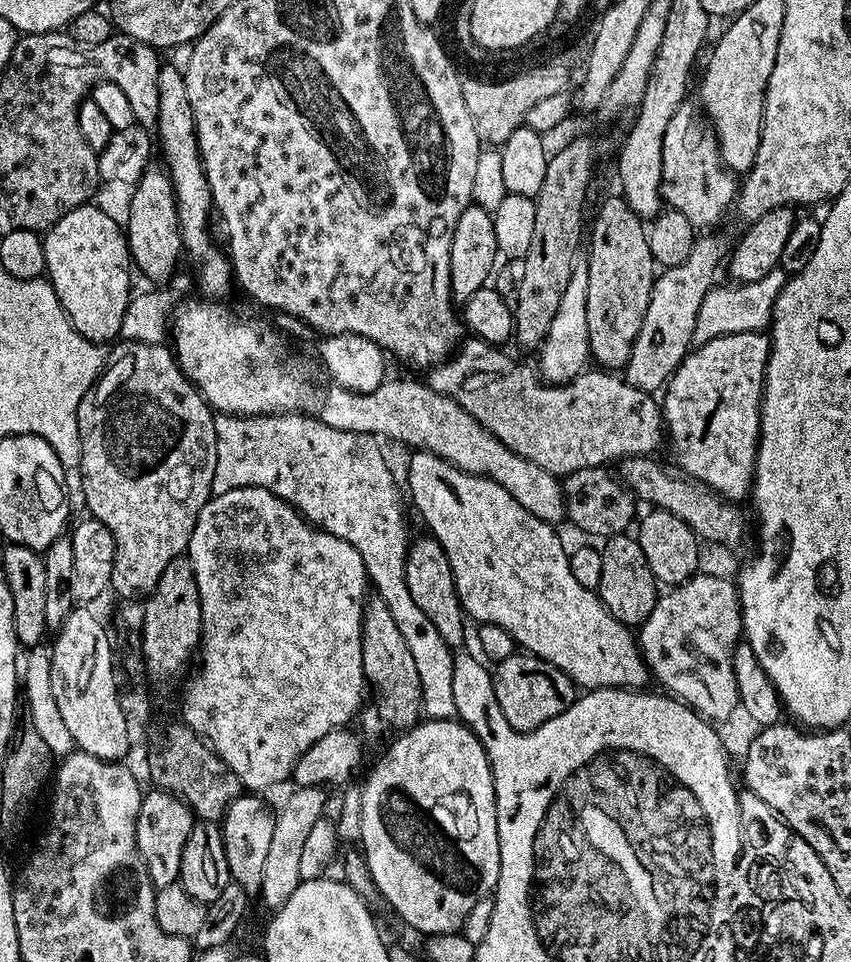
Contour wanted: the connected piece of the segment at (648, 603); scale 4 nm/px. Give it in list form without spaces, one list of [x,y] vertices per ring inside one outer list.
[[[621,534],[610,536],[603,541],[600,548],[602,558],[602,582],[598,589],[600,601],[606,606],[608,613],[618,622],[629,626],[639,626],[646,618],[650,618],[650,610],[654,610],[658,599],[658,585],[654,574],[650,574],[650,566],[646,566],[646,554],[642,554],[642,546],[635,535]]]

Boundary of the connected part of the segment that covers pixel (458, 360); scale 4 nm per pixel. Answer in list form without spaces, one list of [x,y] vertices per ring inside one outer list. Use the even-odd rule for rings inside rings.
[[[468,338],[457,347],[451,358],[427,373],[426,383],[438,394],[449,396],[454,402],[458,402],[458,406],[462,406],[466,414],[470,414],[483,428],[490,430],[490,434],[494,434],[498,442],[514,450],[514,454],[534,462],[534,466],[542,466],[558,478],[563,478],[574,470],[611,465],[611,460],[619,461],[633,456],[651,457],[655,453],[652,451],[659,444],[661,447],[666,436],[662,408],[653,393],[628,385],[625,379],[611,371],[595,371],[585,370],[566,384],[549,384],[541,380],[533,369],[531,372],[526,365],[511,360],[499,347],[488,344],[485,340]]]

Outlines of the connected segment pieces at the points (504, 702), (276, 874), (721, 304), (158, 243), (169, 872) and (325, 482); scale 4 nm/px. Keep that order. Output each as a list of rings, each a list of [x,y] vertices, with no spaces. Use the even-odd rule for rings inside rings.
[[[513,654],[510,658],[499,661],[494,668],[492,689],[506,714],[506,722],[515,732],[529,732],[562,714],[570,707],[578,695],[578,689],[570,677],[558,670],[550,662],[537,656]]]
[[[297,787],[295,791],[285,798],[284,809],[276,812],[274,835],[270,837],[270,851],[266,853],[266,867],[262,869],[258,895],[264,899],[264,904],[269,910],[282,907],[290,898],[290,894],[294,894],[294,890],[301,884],[298,865],[302,859],[306,837],[310,835],[314,822],[318,822],[325,815],[324,803],[327,802],[328,796],[323,787]]]
[[[778,267],[756,282],[714,286],[707,292],[702,307],[698,310],[698,318],[695,320],[693,334],[695,343],[701,345],[726,334],[765,329],[771,323],[773,304],[777,300],[787,277],[787,272]]]
[[[150,166],[142,174],[142,178],[131,189],[132,201],[128,204],[128,224],[126,220],[126,235],[128,238],[128,255],[131,263],[140,267],[144,276],[152,280],[168,280],[176,268],[180,256],[182,260],[182,245],[180,243],[180,227],[178,226],[178,210],[176,209],[176,195],[172,179],[167,171],[160,166]]]
[[[163,790],[151,791],[145,791],[140,797],[140,809],[136,819],[136,841],[138,842],[138,854],[142,854],[142,862],[150,874],[150,882],[157,890],[163,890],[179,881],[182,850],[186,846],[186,838],[190,838],[190,830],[194,823],[194,813],[183,800],[172,796],[169,792]]]
[[[220,414],[216,416],[216,437],[218,438],[218,466],[214,466],[213,493],[226,494],[226,490],[234,490],[235,488],[265,488],[270,490],[270,494],[274,494],[292,505],[308,523],[315,524],[323,528],[324,531],[342,538],[346,542],[350,542],[350,546],[354,546],[354,550],[358,550],[358,554],[362,554],[362,562],[368,571],[368,579],[375,595],[380,596],[382,602],[386,602],[386,606],[390,609],[390,614],[394,618],[394,623],[398,625],[402,638],[406,638],[406,646],[410,646],[410,655],[414,658],[414,663],[418,670],[418,682],[422,684],[423,715],[434,720],[453,719],[456,716],[453,693],[454,670],[452,669],[454,653],[451,648],[446,646],[446,642],[442,642],[442,634],[438,634],[438,630],[434,630],[434,622],[430,622],[430,618],[426,618],[426,614],[422,614],[421,608],[414,603],[414,598],[410,598],[410,589],[406,586],[406,574],[404,573],[404,563],[408,553],[410,535],[408,536],[408,528],[404,525],[404,508],[400,505],[400,492],[396,489],[396,480],[392,477],[391,470],[388,469],[388,460],[384,457],[383,450],[376,445],[379,444],[377,437],[358,434],[350,430],[334,430],[334,426],[326,426],[312,414],[269,414],[266,416]]]

